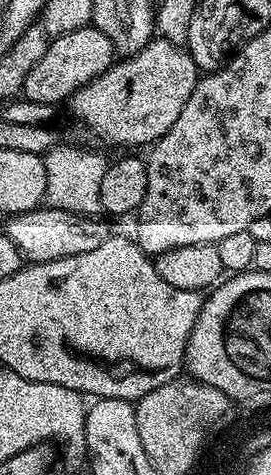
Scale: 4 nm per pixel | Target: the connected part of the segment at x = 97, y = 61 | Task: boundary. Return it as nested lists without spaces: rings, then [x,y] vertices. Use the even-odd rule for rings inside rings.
[[[93,25],[81,27],[72,33],[55,35],[51,38],[48,49],[36,65],[32,65],[32,73],[28,73],[28,81],[24,81],[22,95],[37,103],[65,104],[88,81],[100,77],[116,62],[116,52],[112,41]]]

